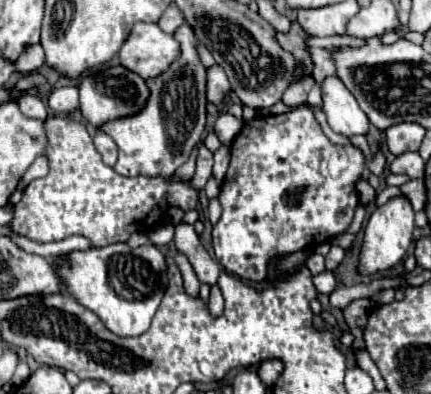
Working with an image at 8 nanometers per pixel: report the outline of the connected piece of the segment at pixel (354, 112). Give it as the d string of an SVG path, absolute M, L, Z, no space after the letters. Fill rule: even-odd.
M332 76L322 82L322 110L328 116L328 124L336 134L342 136L366 136L370 132L370 120L358 106L352 92L342 84L340 78Z

